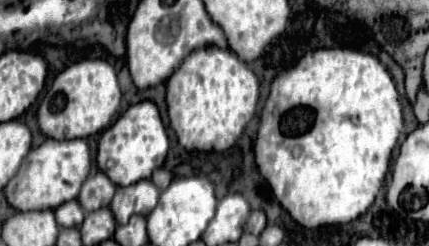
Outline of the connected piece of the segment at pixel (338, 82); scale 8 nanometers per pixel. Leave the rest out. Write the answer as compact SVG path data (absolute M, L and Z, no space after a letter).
M317 49L317 51L305 53L293 69L283 71L275 79L277 81L271 83L271 93L269 93L269 99L267 99L263 113L261 113L261 123L259 123L259 131L257 131L257 139L255 139L255 147L253 147L255 149L255 165L259 167L261 177L269 183L275 199L283 205L283 209L299 225L303 225L307 229L317 229L323 225L343 225L343 223L357 219L373 205L373 201L375 201L375 197L385 181L385 175L389 171L392 151L397 145L399 133L403 129L404 121L401 103L399 103L399 93L395 89L391 73L381 65L381 61L377 57L355 51L355 49Z

